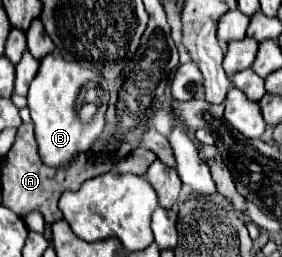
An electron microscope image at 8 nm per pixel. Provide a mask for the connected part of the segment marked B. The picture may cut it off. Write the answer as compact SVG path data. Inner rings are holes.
M53 52L41 60L41 68L29 86L27 102L29 102L31 118L35 124L35 138L39 144L39 154L47 166L53 166L53 168L69 166L73 162L73 158L77 158L79 154L83 154L91 148L93 140L99 138L99 134L105 126L105 104L101 106L101 110L97 112L97 116L91 124L83 124L77 116L75 100L77 100L79 90L87 82L101 82L101 76L97 72L85 70L79 62L67 62L57 52Z

